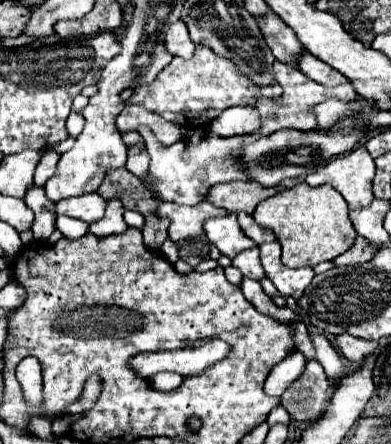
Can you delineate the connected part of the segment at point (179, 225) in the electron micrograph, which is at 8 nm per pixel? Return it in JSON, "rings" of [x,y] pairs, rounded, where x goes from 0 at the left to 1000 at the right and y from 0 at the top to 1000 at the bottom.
{"rings":[[[517,453],[496,466],[476,462],[450,462],[450,457],[409,457],[404,466],[409,489],[430,489],[435,502],[435,538],[460,543],[481,534],[506,534],[522,525],[517,507],[527,493],[558,489],[558,484],[583,484],[578,471],[547,466],[537,453]]]}

